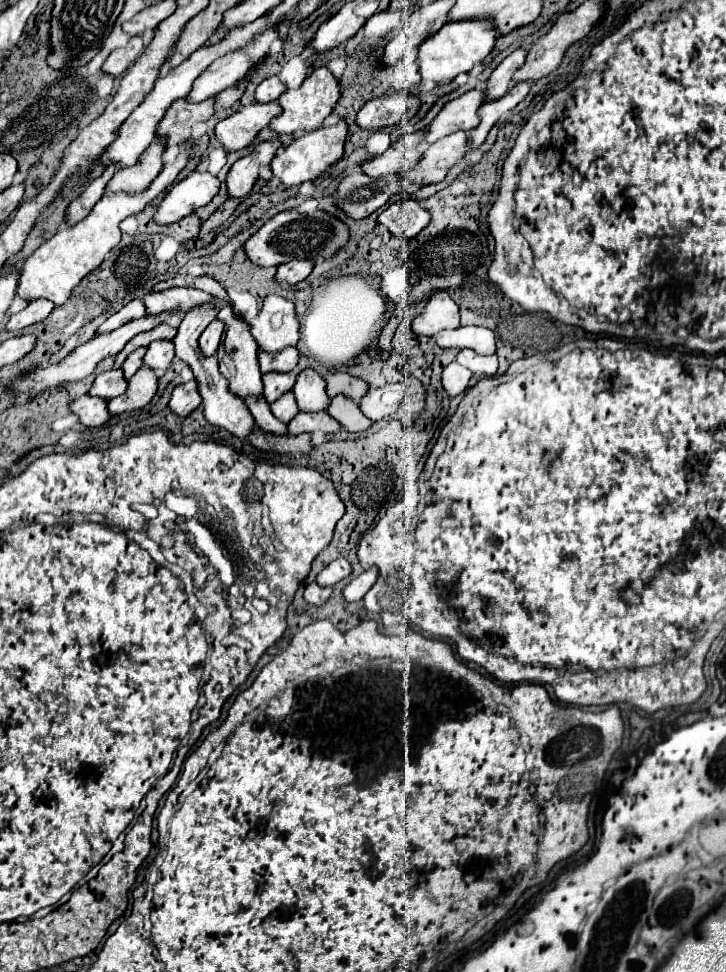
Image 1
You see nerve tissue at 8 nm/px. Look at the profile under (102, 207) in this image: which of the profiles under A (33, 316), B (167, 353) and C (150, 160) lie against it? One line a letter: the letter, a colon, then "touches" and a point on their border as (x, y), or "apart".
A: touches (44, 298)
B: apart
C: touches (139, 190)

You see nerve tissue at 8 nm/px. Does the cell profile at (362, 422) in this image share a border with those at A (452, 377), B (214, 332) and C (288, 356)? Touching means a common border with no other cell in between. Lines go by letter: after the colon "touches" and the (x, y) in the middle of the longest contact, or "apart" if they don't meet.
A: apart
B: apart
C: apart

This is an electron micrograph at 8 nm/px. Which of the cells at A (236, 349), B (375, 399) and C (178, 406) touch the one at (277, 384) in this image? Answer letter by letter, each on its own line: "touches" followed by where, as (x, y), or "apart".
A: touches (262, 384)
B: apart
C: apart

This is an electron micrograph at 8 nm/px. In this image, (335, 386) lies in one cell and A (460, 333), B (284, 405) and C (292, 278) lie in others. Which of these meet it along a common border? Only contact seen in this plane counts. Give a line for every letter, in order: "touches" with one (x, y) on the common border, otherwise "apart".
A: apart
B: apart
C: apart

